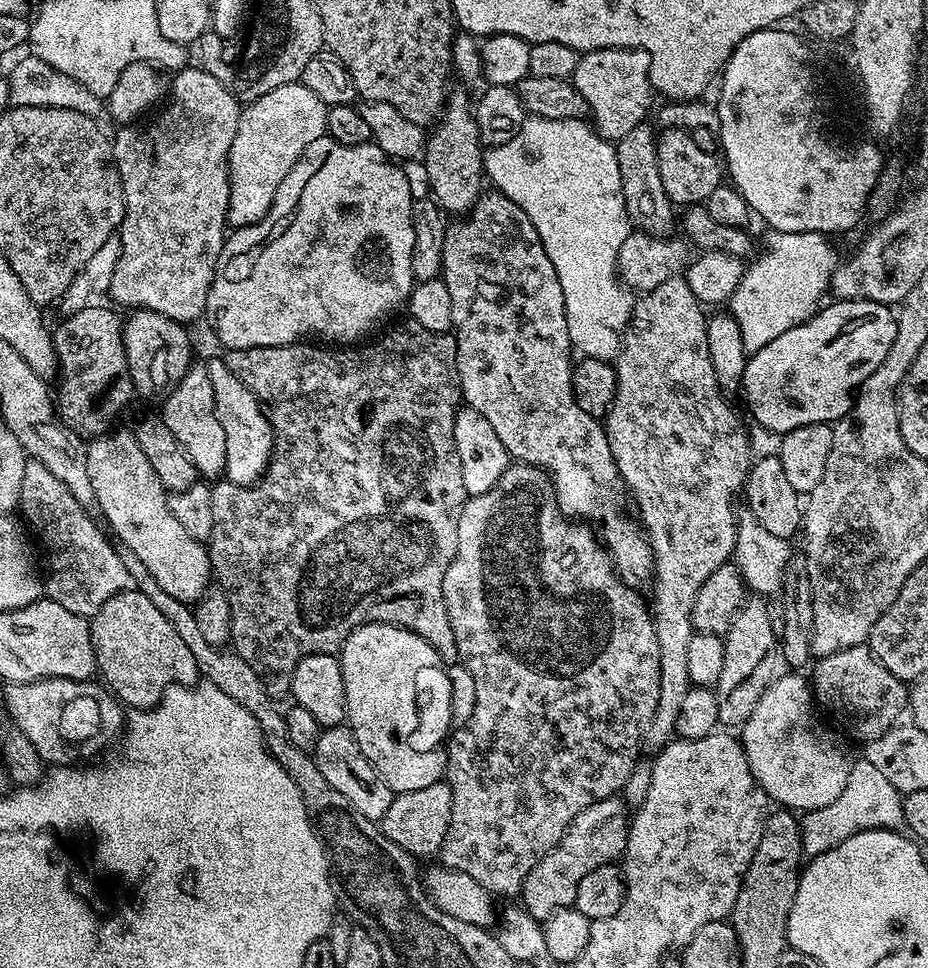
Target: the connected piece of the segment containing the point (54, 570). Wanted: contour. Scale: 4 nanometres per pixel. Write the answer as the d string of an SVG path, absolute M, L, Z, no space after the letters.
M25 459L18 512L34 536L36 531L35 539L38 544L40 539L44 547L42 560L48 563L48 572L46 568L42 576L43 595L85 618L102 610L105 602L114 598L114 594L125 591L132 580L123 558L116 553L117 545L99 523L96 525L88 517L88 511L62 482L58 482L58 478L54 478L54 474L50 474L50 470L46 470L46 466L42 466L42 462Z

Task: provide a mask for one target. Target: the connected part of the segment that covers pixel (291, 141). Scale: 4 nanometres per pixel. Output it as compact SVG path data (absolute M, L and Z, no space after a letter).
M299 82L283 84L262 98L247 101L243 105L238 134L228 151L228 177L230 178L230 202L228 224L233 229L257 224L270 210L282 178L294 170L304 156L310 142L318 142L326 134L326 114L329 105Z

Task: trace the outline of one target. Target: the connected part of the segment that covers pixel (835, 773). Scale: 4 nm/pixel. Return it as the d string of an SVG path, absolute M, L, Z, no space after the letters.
M796 670L787 674L789 676L777 675L762 698L758 698L754 714L750 714L750 718L742 726L742 743L750 762L750 770L769 801L776 803L777 800L780 803L777 805L785 809L800 808L799 811L805 813L818 806L827 806L829 802L834 802L834 798L838 798L838 794L842 794L842 789L850 778L853 757L848 756L847 750L836 741L835 734L816 717L817 709L814 707L814 693L809 677Z

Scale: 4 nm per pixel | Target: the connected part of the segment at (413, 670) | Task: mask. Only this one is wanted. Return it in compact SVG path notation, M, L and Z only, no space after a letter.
M364 624L352 631L346 638L344 647L338 653L338 659L342 666L342 682L346 682L347 727L351 728L362 754L366 754L366 758L372 763L374 770L378 770L378 774L386 782L386 786L390 786L390 790L395 794L410 790L422 790L426 786L441 783L446 776L446 731L444 732L443 724L444 720L445 724L451 721L452 715L450 714L448 668L442 666L441 658L434 650L434 646L430 646L430 642L426 642L426 638L393 624Z

